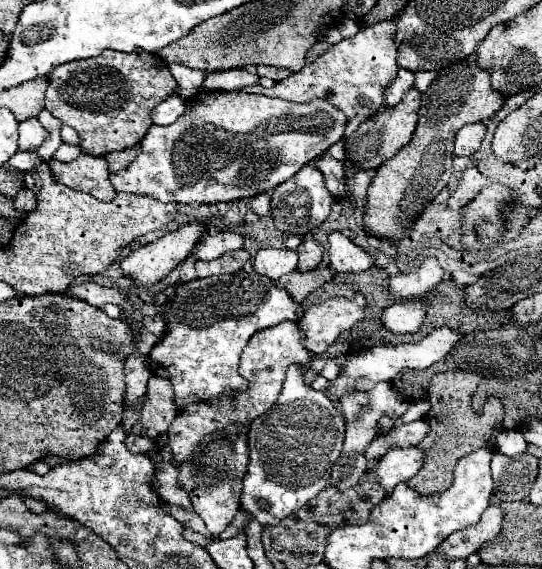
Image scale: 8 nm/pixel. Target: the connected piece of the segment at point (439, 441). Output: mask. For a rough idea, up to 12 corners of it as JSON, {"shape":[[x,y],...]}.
{"shape":[[439,372],[423,398],[429,432],[423,468],[407,480],[419,494],[445,492],[457,458],[495,448],[504,407],[471,408],[481,382]]}

